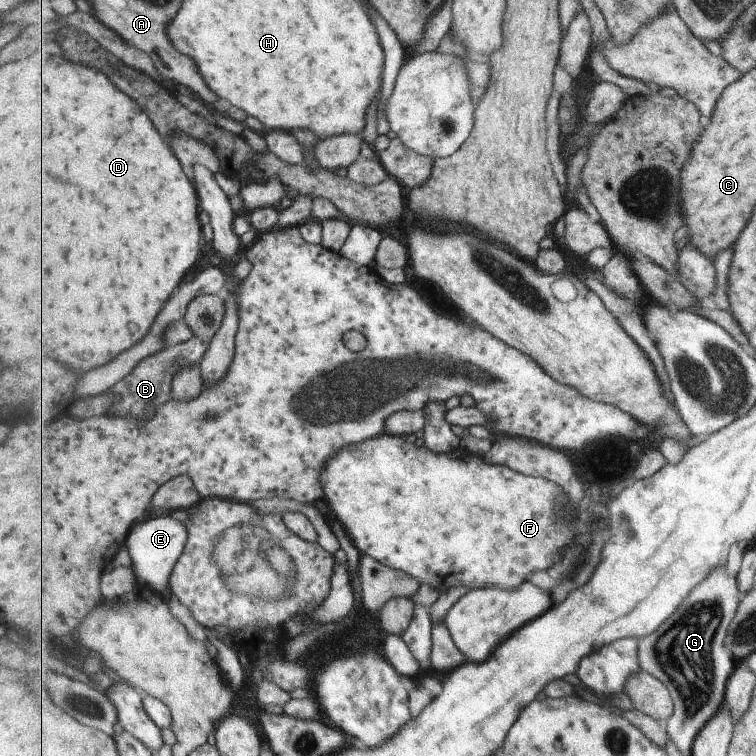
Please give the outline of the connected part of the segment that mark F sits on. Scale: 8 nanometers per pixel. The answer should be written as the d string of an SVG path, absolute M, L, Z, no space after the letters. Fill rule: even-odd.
M391 434L371 438L371 442L363 442L363 446L347 446L336 457L331 457L326 464L326 469L322 470L322 487L323 498L327 500L328 506L331 506L329 510L337 514L336 518L339 518L345 526L345 534L363 555L372 556L391 568L406 572L421 584L429 585L440 592L459 587L467 587L471 590L486 589L491 586L499 586L503 590L517 590L531 574L549 570L555 564L555 556L559 556L561 550L565 550L580 535L591 533L600 520L600 516L593 514L587 522L580 523L579 508L569 512L569 502L565 502L569 498L563 494L563 487L555 482L549 482L549 479L526 475L500 464L495 464L495 466L487 464L484 456L473 455L461 446L455 447L451 454L441 456L441 454L431 452L429 448L419 448L407 442L402 436L391 436Z

